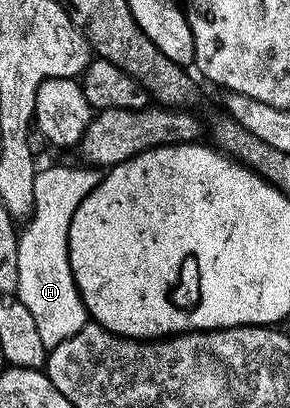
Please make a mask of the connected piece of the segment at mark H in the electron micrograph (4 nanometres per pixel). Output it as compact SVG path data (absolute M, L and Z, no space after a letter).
M51 166L38 169L34 178L34 208L26 223L27 228L20 231L18 244L18 288L16 297L25 304L25 308L32 313L36 321L37 332L40 333L41 342L50 350L75 335L89 320L87 308L76 288L76 280L72 274L68 258L68 232L72 222L73 213L85 198L100 183L102 173L91 166Z

